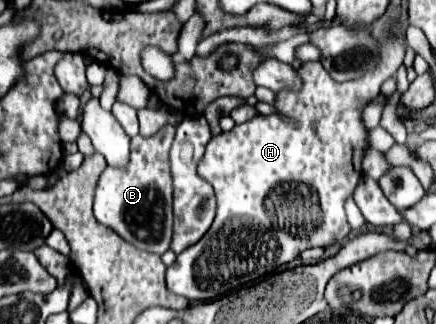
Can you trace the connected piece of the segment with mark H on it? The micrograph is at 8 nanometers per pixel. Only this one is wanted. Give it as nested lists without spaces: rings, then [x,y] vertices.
[[[392,26],[390,32],[388,32],[388,36],[386,36],[386,40],[382,40],[382,42],[378,42],[378,44],[380,44],[380,46],[378,46],[378,58],[380,58],[380,60],[378,60],[378,64],[376,64],[370,72],[366,72],[362,78],[338,84],[338,82],[334,82],[334,80],[328,76],[328,72],[322,68],[320,62],[308,62],[308,64],[304,64],[304,66],[298,68],[298,76],[300,76],[300,82],[302,82],[300,90],[280,90],[280,92],[276,94],[276,100],[274,100],[274,104],[272,104],[274,110],[276,110],[274,114],[270,114],[270,116],[258,114],[258,116],[254,116],[252,120],[248,120],[248,122],[244,122],[244,124],[240,124],[240,126],[234,126],[230,132],[222,132],[222,134],[214,136],[214,138],[208,142],[206,152],[204,152],[202,160],[198,162],[198,176],[204,178],[208,184],[212,184],[214,194],[216,194],[216,202],[218,202],[218,210],[216,210],[216,218],[214,218],[210,230],[208,230],[194,246],[190,246],[190,248],[186,248],[182,254],[178,254],[176,262],[166,270],[166,286],[168,286],[168,290],[170,290],[172,294],[184,296],[184,298],[188,298],[188,300],[214,300],[214,298],[220,298],[220,296],[224,296],[224,294],[230,294],[230,292],[242,288],[242,286],[254,284],[254,282],[260,280],[262,276],[272,274],[278,266],[288,264],[288,262],[292,262],[294,258],[298,258],[300,252],[304,252],[306,248],[328,248],[328,246],[332,246],[332,244],[336,244],[336,242],[342,242],[342,240],[350,234],[350,224],[346,222],[344,204],[346,204],[348,198],[354,198],[354,190],[358,188],[358,184],[360,184],[362,178],[364,178],[364,174],[362,174],[362,160],[364,160],[364,156],[366,156],[366,152],[368,152],[368,148],[370,148],[370,144],[368,144],[370,130],[366,128],[366,124],[364,124],[364,120],[362,120],[362,112],[364,112],[364,108],[368,106],[368,102],[372,102],[372,100],[380,94],[382,82],[384,82],[386,78],[394,76],[396,70],[398,70],[398,66],[400,66],[402,60],[404,60],[406,38],[404,38],[402,28],[400,28],[400,26]]]

